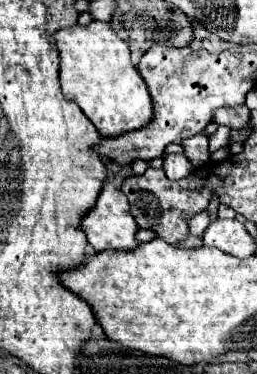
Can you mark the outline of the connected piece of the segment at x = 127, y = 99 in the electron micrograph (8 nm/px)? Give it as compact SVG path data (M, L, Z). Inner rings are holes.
M91 21L89 25L73 25L57 31L55 35L57 49L61 53L61 89L67 93L67 99L73 99L81 111L89 117L89 121L97 127L101 137L117 137L135 129L141 129L153 119L153 101L147 91L143 77L137 67L129 59L129 47L119 35L113 31L111 23Z

